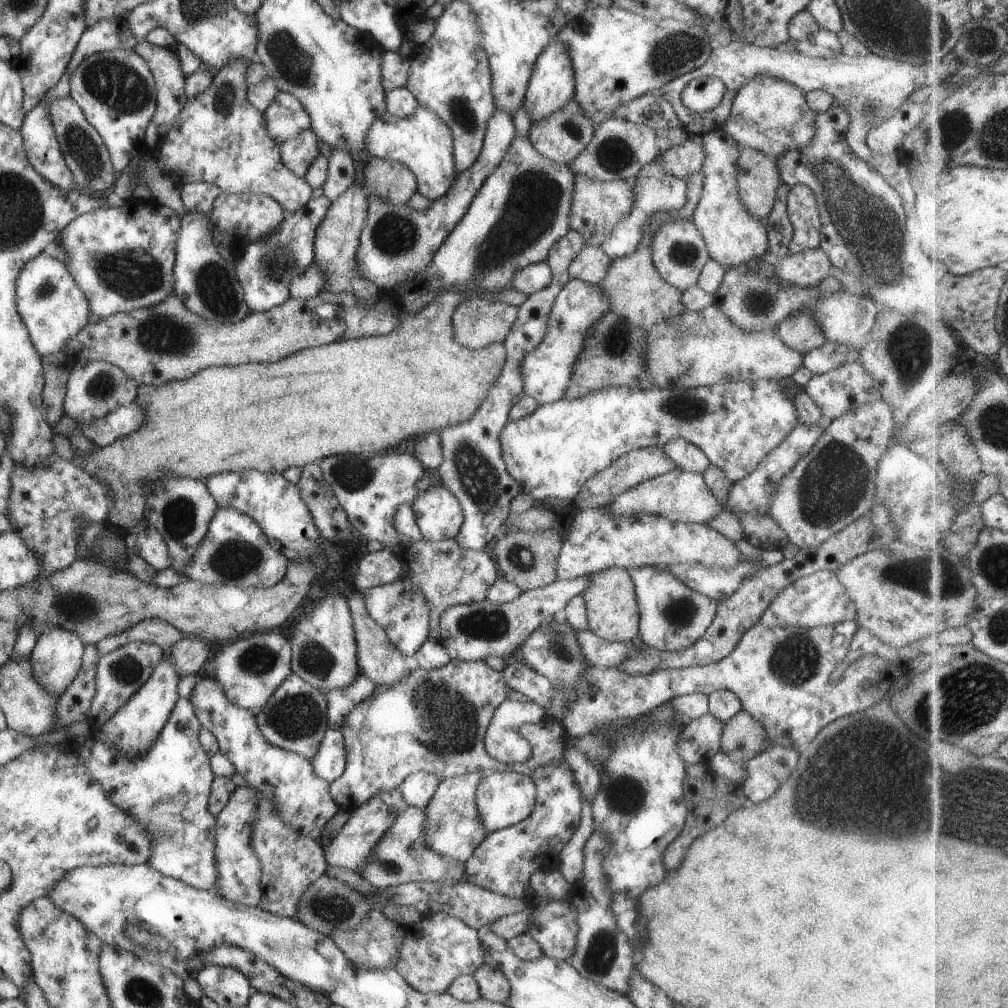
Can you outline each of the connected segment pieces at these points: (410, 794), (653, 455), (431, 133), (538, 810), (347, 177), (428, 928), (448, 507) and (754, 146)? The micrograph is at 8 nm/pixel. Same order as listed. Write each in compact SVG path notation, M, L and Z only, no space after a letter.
M417 771L406 776L398 790L409 806L424 809L428 806L430 798L434 796L434 790L440 782L438 776Z
M650 446L638 448L631 452L626 452L626 454L614 460L614 462L608 464L604 470L600 470L594 476L588 478L588 481L584 482L584 486L582 486L580 492L576 494L573 502L581 509L600 508L606 506L606 504L610 504L616 494L622 494L622 492L634 488L640 482L645 482L675 469L674 462L666 456L666 452L664 452L662 447Z
M418 104L410 116L394 116L384 112L378 116L364 138L364 148L369 157L406 164L417 179L417 192L436 201L445 196L454 178L454 134L450 126L434 110Z
M565 761L539 766L531 778L536 786L536 799L530 816L513 826L487 834L464 864L465 882L510 898L527 898L530 878L536 870L558 869L558 854L580 824L581 789Z
M332 148L332 154L328 160L328 175L323 185L324 195L330 198L330 201L334 201L354 182L356 168L354 168L352 154L340 148Z
M445 913L422 917L419 925L408 927L400 944L394 970L417 992L423 994L447 993L452 982L463 975L474 975L484 965L482 942L476 929L460 918Z
M442 484L431 486L414 498L411 505L421 536L426 540L455 538L464 522L458 498Z
M761 76L750 80L750 84L744 84L742 90L738 90L732 112L720 129L740 148L762 152L764 156L778 162L778 158L786 152L810 146L818 130L816 115L808 107L805 92L798 86Z

